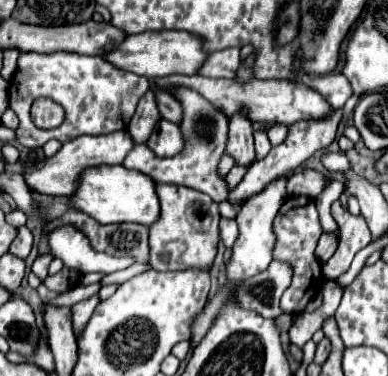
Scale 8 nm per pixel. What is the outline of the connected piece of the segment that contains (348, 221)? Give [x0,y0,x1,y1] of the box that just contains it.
[323,201,371,279]

